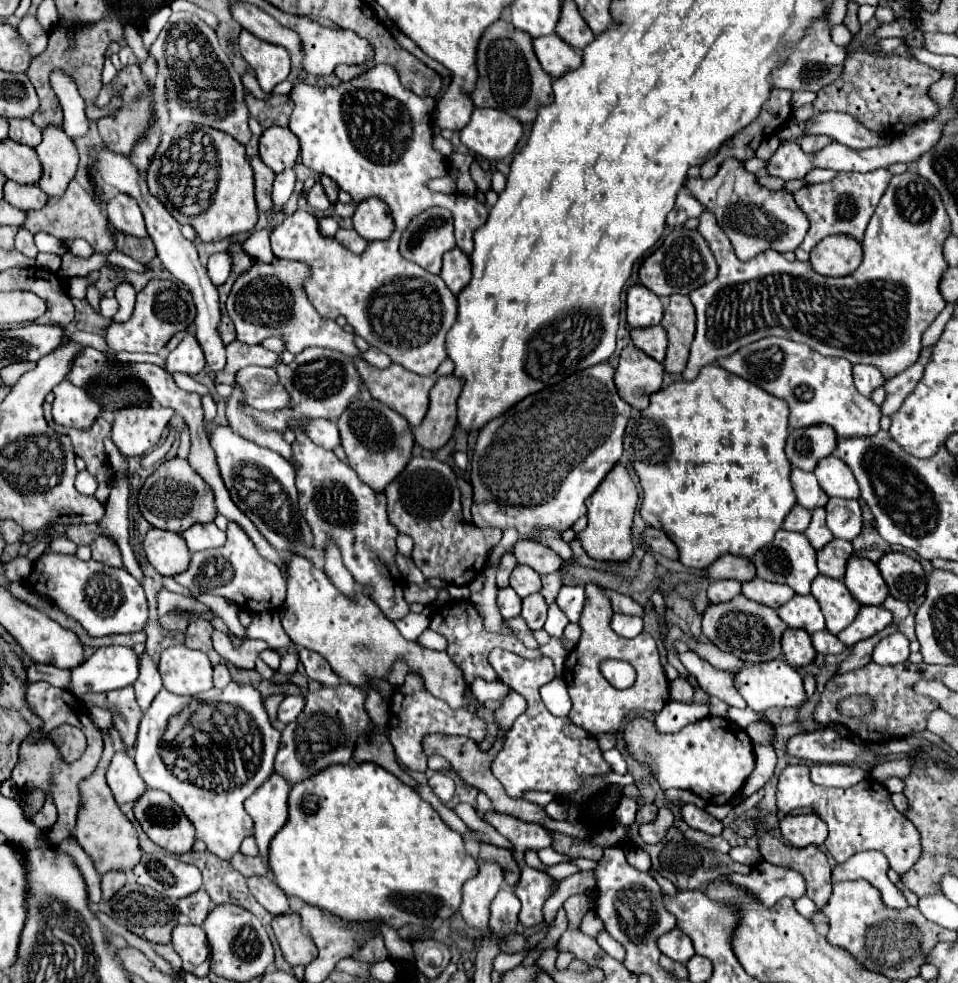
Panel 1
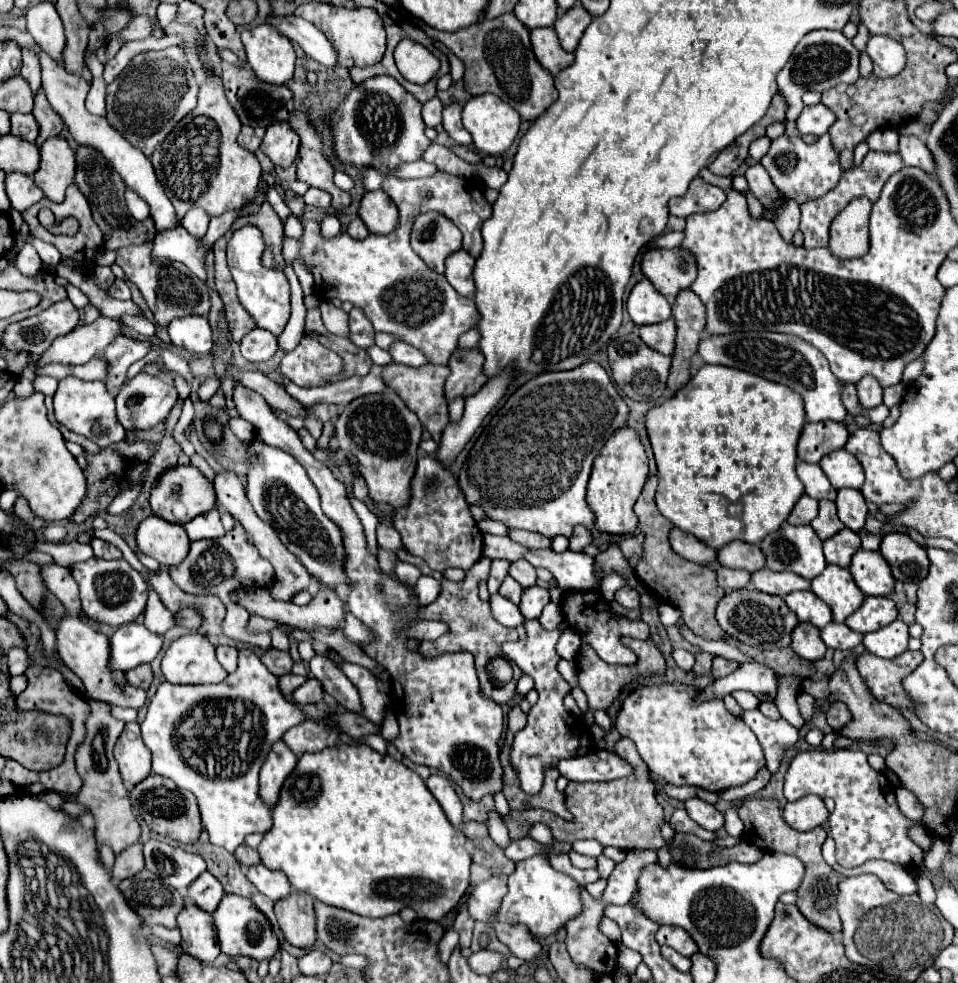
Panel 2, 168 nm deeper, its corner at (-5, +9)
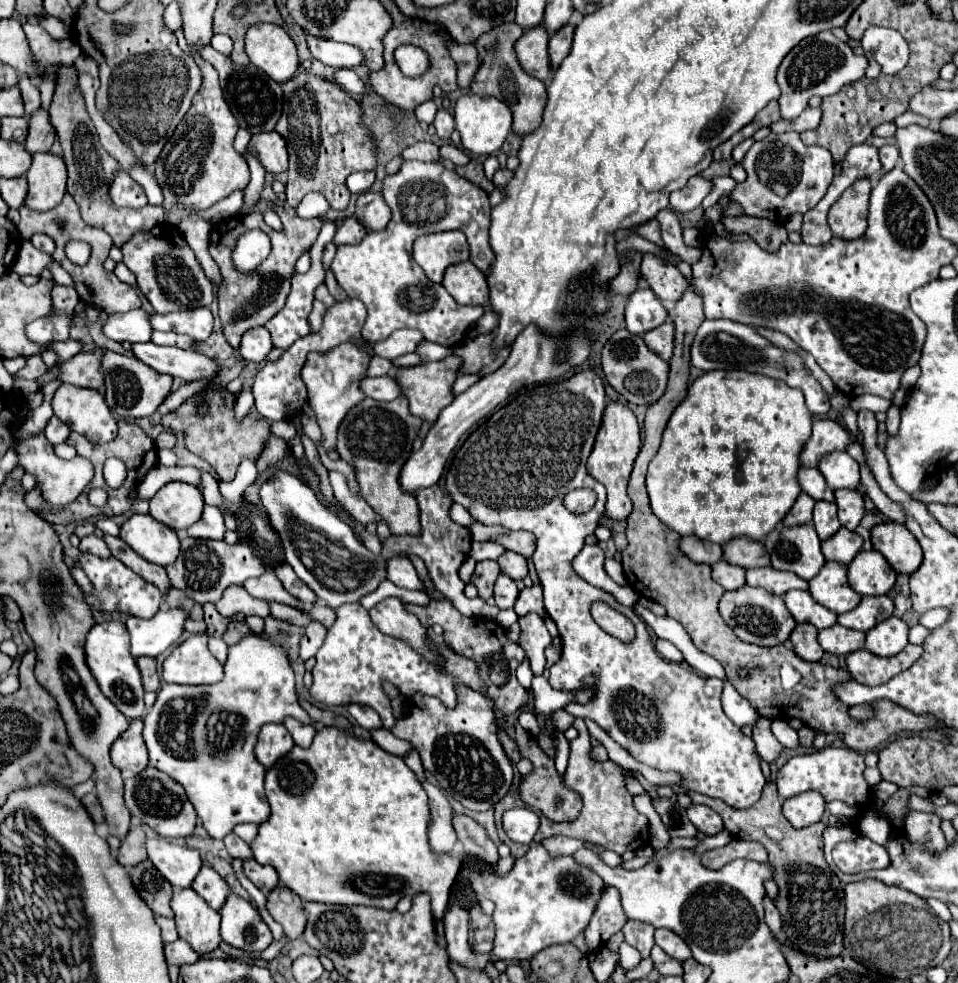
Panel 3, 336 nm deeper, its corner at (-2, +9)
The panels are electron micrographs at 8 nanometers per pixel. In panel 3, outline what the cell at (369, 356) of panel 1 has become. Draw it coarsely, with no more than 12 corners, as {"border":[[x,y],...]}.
{"border":[[428,342],[418,348],[424,362],[446,358],[452,348]]}

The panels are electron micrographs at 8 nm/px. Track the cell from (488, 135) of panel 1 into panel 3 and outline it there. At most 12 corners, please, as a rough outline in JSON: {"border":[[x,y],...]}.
{"border":[[464,94],[454,104],[464,150],[492,154],[512,130],[496,98]]}

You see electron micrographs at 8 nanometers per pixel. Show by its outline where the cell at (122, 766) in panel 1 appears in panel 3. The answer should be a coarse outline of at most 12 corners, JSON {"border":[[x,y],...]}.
{"border":[[142,720],[112,744],[110,756],[132,774],[148,766]]}

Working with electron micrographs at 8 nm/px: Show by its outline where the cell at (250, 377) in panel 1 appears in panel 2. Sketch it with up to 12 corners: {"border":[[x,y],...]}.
{"border":[[375,372],[305,390],[283,376],[283,388],[305,406],[345,406],[383,392]]}

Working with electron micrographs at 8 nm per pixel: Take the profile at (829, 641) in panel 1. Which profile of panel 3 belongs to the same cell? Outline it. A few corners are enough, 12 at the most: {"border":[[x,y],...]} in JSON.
{"border":[[834,624],[818,632],[826,652],[846,656],[864,646],[864,632]]}

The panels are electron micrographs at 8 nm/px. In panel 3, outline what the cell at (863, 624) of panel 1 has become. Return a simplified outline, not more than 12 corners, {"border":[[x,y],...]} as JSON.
{"border":[[890,596],[862,598],[838,624],[868,632],[890,618]]}

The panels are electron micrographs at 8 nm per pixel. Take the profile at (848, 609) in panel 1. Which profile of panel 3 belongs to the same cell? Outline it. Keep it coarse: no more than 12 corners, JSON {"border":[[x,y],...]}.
{"border":[[826,562],[810,580],[812,598],[836,614],[862,600],[846,568]]}

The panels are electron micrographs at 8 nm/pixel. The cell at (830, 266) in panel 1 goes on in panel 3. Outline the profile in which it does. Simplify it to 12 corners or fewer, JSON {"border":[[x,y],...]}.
{"border":[[856,180],[830,208],[834,236],[866,232],[870,180]]}

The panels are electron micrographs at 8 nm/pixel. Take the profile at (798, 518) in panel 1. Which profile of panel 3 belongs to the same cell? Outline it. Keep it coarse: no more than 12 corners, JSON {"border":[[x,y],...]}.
{"border":[[806,492],[798,496],[784,526],[812,522],[814,500]]}

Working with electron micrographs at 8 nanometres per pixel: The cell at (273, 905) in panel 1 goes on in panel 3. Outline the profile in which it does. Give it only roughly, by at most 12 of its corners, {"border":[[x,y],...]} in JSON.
{"border":[[254,858],[242,862],[244,876],[266,896],[278,884],[272,866],[262,866]]}

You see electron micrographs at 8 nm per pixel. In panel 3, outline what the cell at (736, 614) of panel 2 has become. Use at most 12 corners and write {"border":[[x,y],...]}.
{"border":[[742,586],[718,608],[740,640],[784,644],[796,626],[784,600]]}

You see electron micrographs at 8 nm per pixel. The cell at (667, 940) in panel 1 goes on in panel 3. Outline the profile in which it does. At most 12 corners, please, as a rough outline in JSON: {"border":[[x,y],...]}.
{"border":[[656,930],[656,944],[680,962],[692,958],[690,948],[672,930]]}

